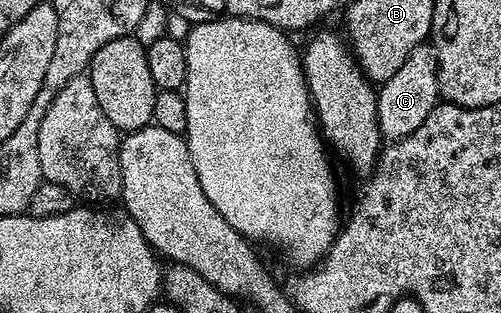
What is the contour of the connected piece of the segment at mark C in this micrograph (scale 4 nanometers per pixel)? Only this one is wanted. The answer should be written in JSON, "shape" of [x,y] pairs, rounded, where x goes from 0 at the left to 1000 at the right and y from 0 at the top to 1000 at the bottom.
{"shape":[[[858,141],[824,153],[824,166],[808,179],[808,204],[800,204],[800,217],[792,217],[792,230],[776,243],[776,256],[760,265],[752,297],[752,383],[766,444],[806,441],[816,435],[816,422],[832,422],[848,371],[856,371],[856,358],[864,358],[864,345],[880,323],[866,153]]]}

